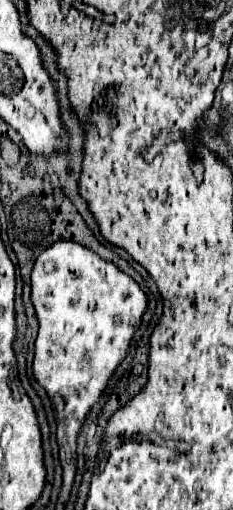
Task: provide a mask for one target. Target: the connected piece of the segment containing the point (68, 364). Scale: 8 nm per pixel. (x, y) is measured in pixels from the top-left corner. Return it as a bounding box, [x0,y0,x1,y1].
[30,240,148,480]

